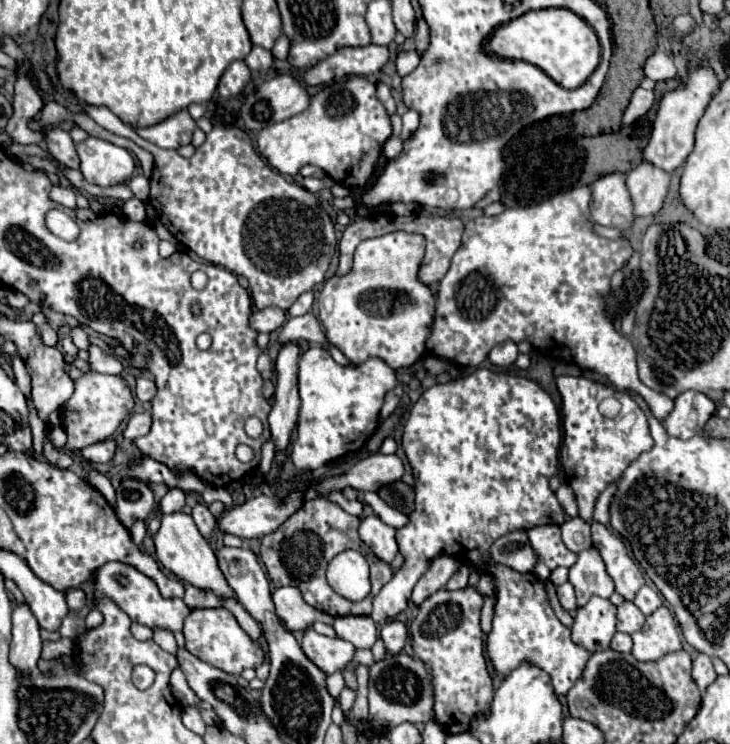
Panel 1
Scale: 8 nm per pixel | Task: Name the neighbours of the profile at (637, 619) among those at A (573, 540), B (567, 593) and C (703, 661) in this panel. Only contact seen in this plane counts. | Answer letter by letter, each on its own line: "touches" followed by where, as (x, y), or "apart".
A: apart
B: apart
C: apart

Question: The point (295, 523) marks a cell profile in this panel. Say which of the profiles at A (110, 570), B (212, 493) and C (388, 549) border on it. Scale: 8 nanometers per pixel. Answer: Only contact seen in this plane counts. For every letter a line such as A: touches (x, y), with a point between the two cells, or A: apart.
A: apart
B: apart
C: touches (368, 545)

